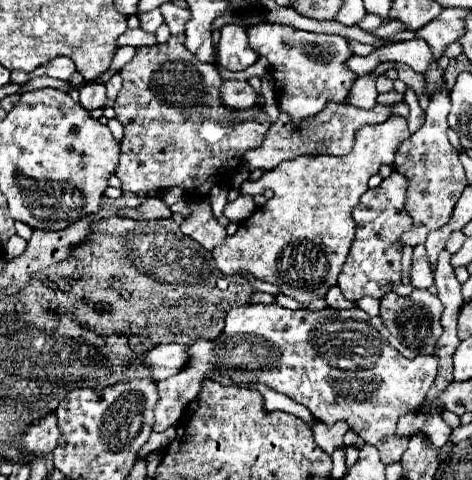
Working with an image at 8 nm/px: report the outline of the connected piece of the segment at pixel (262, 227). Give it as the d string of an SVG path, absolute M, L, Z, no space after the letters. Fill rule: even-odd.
M390 117L380 125L364 125L358 129L354 137L354 149L346 157L298 157L294 161L280 163L270 173L264 173L260 183L268 185L274 191L274 197L266 201L264 207L258 207L248 219L244 219L238 231L232 237L226 237L218 249L212 249L212 257L216 259L220 271L226 275L238 275L242 269L248 269L256 279L274 283L284 295L300 303L324 297L326 291L336 285L336 279L354 241L354 205L368 191L368 179L378 173L380 165L390 165L394 161L400 143L408 137L410 131L406 127L406 119Z

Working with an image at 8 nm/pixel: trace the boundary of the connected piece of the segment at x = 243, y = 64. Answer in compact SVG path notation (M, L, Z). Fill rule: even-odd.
M224 25L222 37L218 43L218 65L240 71L258 61L258 53L254 53L248 45L246 29L238 25Z

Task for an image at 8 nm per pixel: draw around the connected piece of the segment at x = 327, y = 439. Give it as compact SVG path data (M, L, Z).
M314 419L314 425L312 425L312 433L314 433L314 441L316 445L326 451L326 453L332 453L332 449L338 449L340 447L340 439L344 437L344 433L348 431L350 427L346 425L346 421L338 421L334 425L326 425L318 419Z

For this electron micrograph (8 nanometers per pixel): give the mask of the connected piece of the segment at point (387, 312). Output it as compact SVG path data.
M390 291L388 295L382 297L380 305L380 317L390 331L390 345L398 349L406 359L434 353L436 343L444 331L440 325L440 315L442 301L438 301L438 297L428 291L412 291L412 295L408 297L400 297L394 291Z

